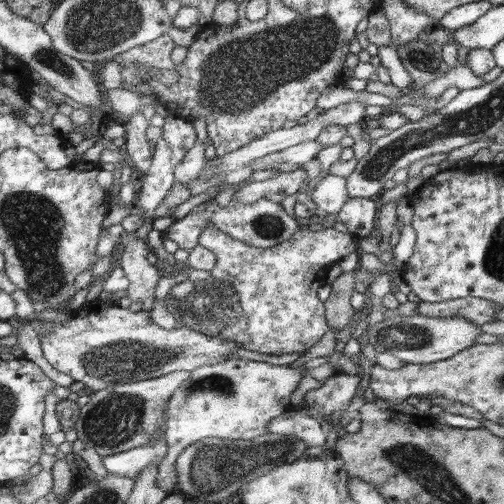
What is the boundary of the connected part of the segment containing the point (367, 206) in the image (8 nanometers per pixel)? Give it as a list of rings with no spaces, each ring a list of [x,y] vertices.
[[[349,198],[340,212],[336,213],[337,220],[343,222],[348,227],[350,233],[354,233],[358,238],[370,236],[374,230],[378,206],[371,198]]]

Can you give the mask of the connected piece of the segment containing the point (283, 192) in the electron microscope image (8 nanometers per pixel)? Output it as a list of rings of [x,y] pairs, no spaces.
[[[305,166],[293,168],[290,172],[281,172],[273,178],[264,181],[243,183],[234,194],[234,199],[240,203],[250,204],[260,199],[268,199],[282,202],[286,196],[298,193],[302,182],[306,180],[308,173]]]

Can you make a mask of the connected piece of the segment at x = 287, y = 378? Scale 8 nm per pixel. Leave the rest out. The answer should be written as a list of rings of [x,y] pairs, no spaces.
[[[230,357],[214,365],[202,365],[190,373],[183,386],[168,401],[164,442],[168,451],[158,464],[159,486],[174,490],[176,460],[188,446],[202,439],[252,440],[268,432],[268,422],[290,408],[290,394],[302,380],[303,366],[272,365],[268,362]]]

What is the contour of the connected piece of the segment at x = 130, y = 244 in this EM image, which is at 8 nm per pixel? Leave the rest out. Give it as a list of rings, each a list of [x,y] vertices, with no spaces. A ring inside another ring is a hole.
[[[125,231],[118,241],[124,245],[120,266],[130,280],[123,303],[142,303],[141,310],[150,313],[156,300],[155,286],[163,273],[148,262],[151,248],[146,240],[136,237],[134,232]]]

